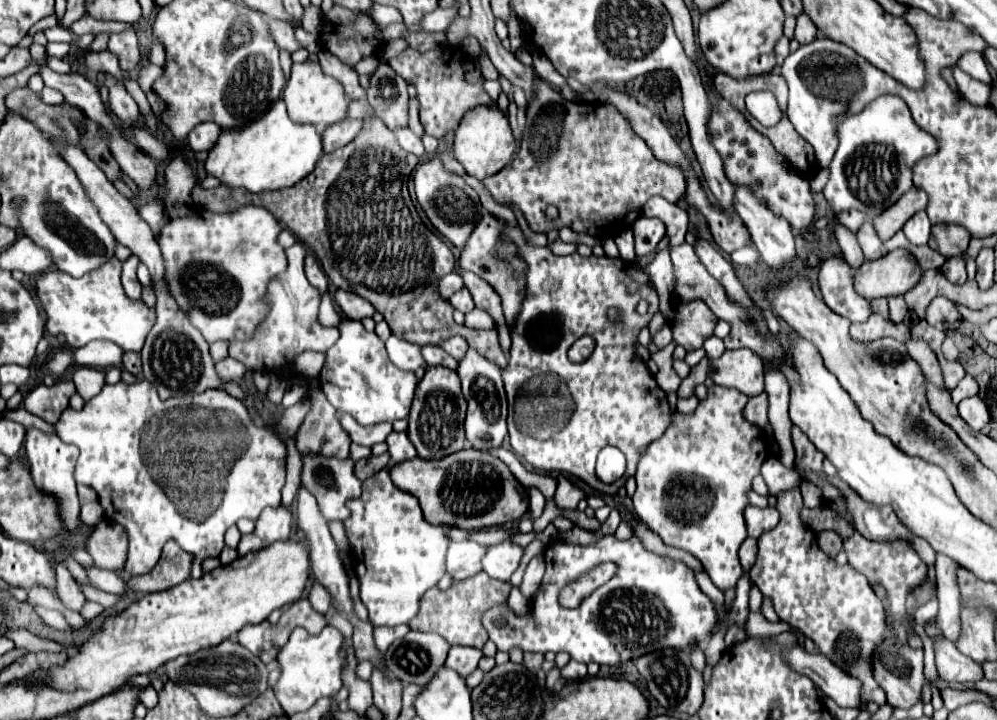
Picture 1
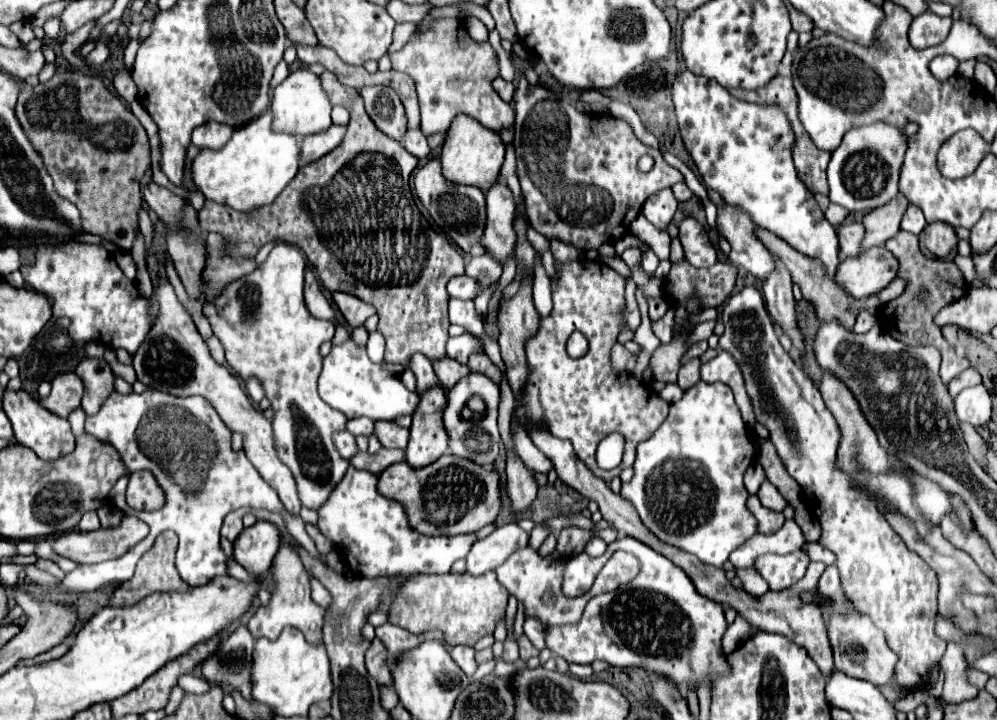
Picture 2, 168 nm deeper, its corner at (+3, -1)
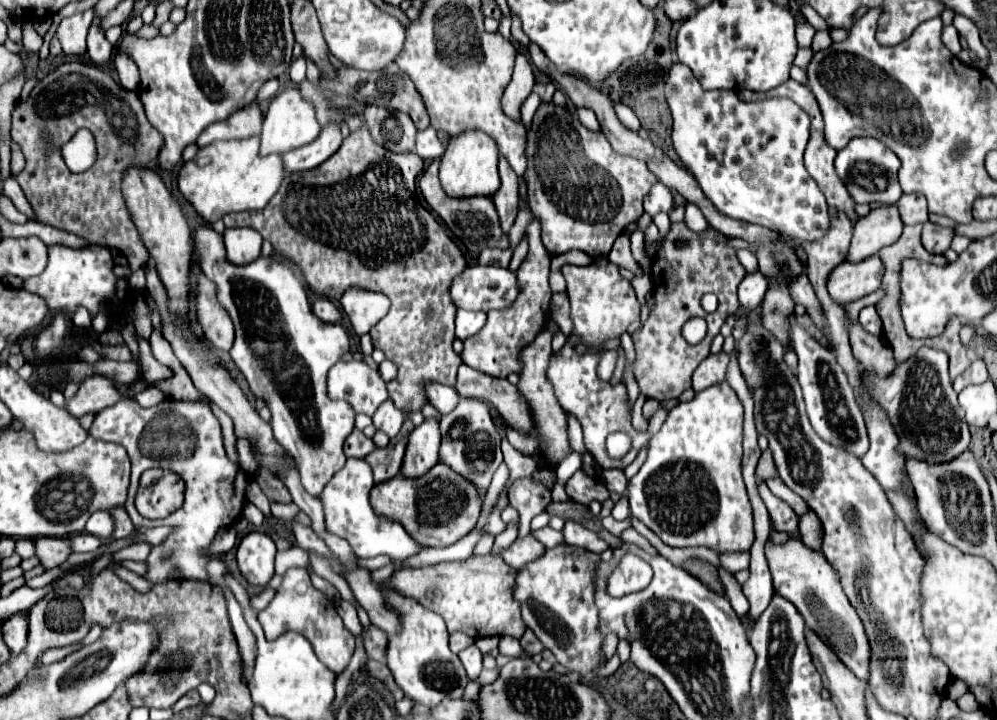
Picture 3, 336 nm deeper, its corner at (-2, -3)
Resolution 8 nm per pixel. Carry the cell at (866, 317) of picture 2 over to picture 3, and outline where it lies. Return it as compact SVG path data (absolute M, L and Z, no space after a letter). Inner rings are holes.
M867 306L861 310L859 314L859 322L863 324L863 328L871 334L881 334L881 318L875 310L875 306Z

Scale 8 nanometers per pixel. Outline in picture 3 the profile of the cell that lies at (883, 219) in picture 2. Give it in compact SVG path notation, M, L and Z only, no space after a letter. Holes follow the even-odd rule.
M897 204L879 206L871 210L865 218L855 222L855 232L849 248L849 262L861 262L881 248L899 240L903 230L903 220Z

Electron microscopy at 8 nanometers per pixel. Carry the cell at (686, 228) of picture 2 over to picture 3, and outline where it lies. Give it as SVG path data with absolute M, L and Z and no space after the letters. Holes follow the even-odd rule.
M687 204L687 208L685 208L685 224L687 224L689 230L693 230L695 234L703 234L703 232L709 228L709 224L705 222L701 210L699 210L697 206L693 206L693 204Z

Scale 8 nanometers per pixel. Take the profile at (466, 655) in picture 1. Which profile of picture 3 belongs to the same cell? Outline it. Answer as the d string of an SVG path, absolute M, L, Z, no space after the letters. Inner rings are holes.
M473 644L473 646L465 648L465 650L461 650L459 652L459 658L461 658L461 662L463 662L465 670L467 670L467 676L471 680L479 678L479 674L481 674L481 658L483 658L481 656L481 650Z

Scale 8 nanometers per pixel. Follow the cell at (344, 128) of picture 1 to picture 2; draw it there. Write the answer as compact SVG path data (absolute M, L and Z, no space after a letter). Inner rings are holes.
M332 124L326 132L320 132L316 136L306 136L302 138L302 144L300 144L300 164L308 164L308 162L314 162L318 158L322 158L324 154L328 154L330 150L334 150L342 138L346 134L346 126L336 126Z

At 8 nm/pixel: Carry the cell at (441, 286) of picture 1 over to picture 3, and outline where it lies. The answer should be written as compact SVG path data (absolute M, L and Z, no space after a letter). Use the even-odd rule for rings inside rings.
M469 266L453 280L449 292L457 308L487 312L511 306L519 286L515 274L505 268Z

